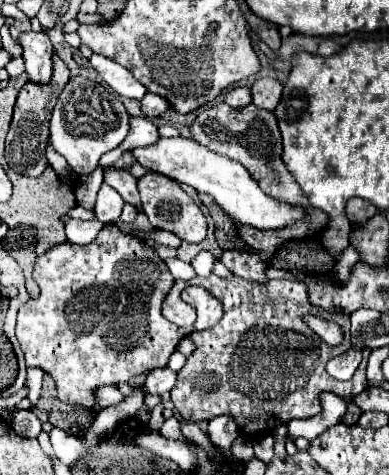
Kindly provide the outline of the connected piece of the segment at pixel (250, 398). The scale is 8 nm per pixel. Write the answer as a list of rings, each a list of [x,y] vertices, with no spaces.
[[[211,274],[205,278],[195,276],[193,280],[175,286],[171,292],[179,292],[185,286],[201,286],[209,290],[223,304],[223,318],[209,330],[189,334],[195,350],[191,356],[187,356],[185,366],[177,372],[177,384],[171,390],[171,402],[183,420],[201,422],[227,414],[237,422],[245,436],[261,438],[273,434],[279,426],[285,426],[295,418],[311,418],[319,414],[319,396],[329,390],[349,402],[343,424],[357,424],[361,408],[353,404],[353,396],[361,392],[361,378],[363,390],[369,388],[365,366],[371,350],[363,350],[363,368],[357,368],[357,376],[349,382],[339,382],[325,372],[327,360],[339,354],[339,346],[329,348],[323,344],[301,320],[303,314],[313,312],[321,318],[339,322],[349,336],[349,314],[327,312],[313,306],[307,296],[307,284],[299,280],[271,280],[265,286],[259,286],[237,276],[219,278]]]

